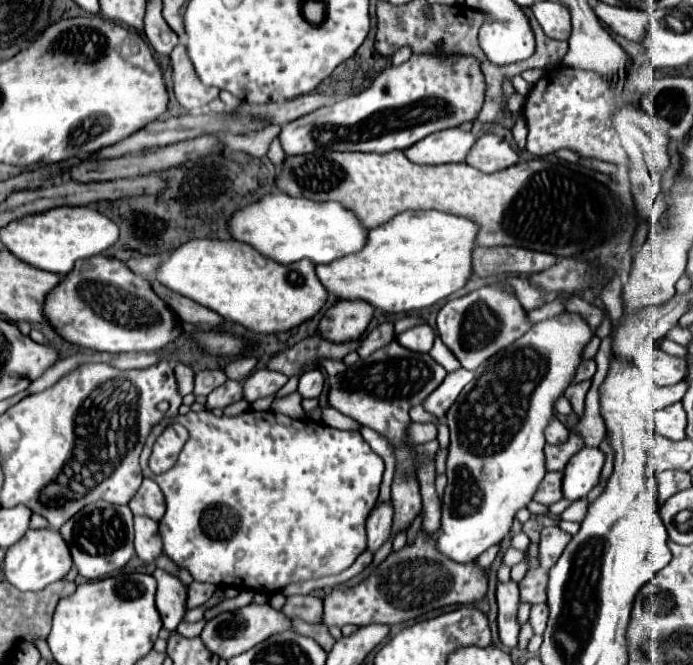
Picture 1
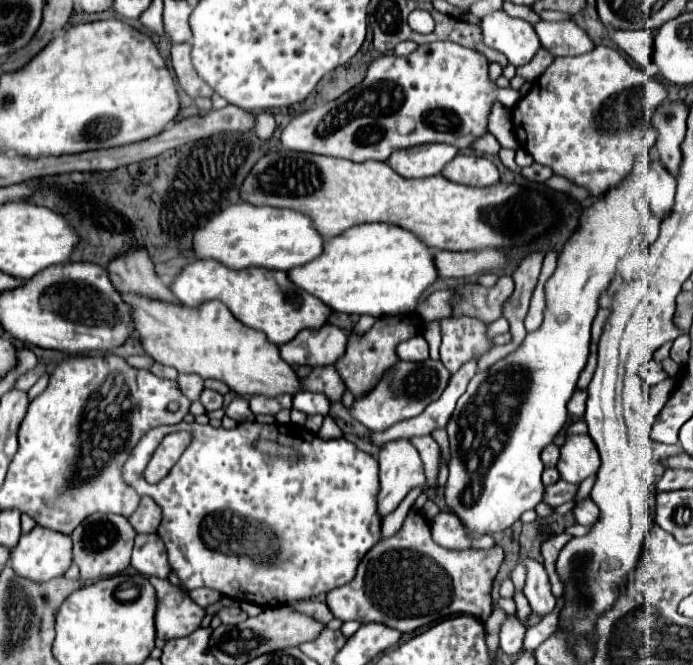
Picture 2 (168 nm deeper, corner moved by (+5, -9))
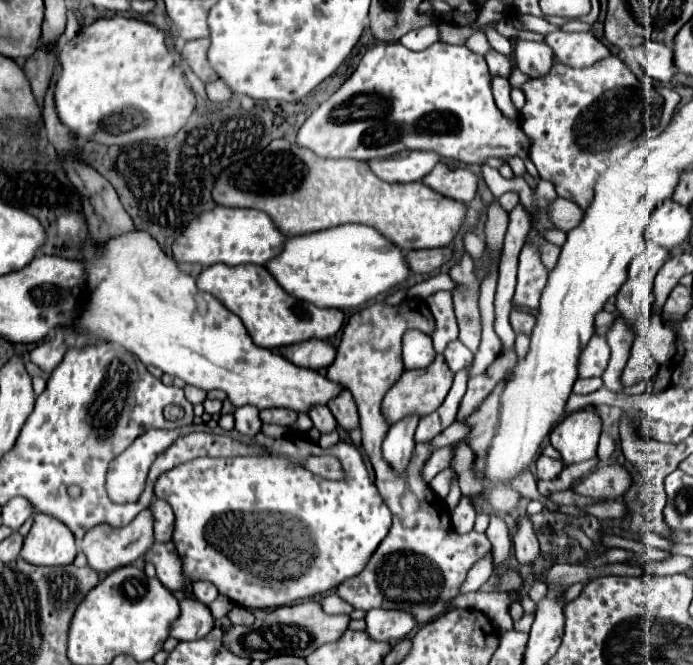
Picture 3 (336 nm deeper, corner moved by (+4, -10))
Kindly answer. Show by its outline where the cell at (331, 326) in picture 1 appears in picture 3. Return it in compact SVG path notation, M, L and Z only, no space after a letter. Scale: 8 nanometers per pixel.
M308 339L296 345L280 347L278 353L298 367L324 369L336 359L336 347L328 339Z

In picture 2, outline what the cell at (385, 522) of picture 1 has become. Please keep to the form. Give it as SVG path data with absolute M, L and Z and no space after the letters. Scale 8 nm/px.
M407 438L385 442L379 450L379 514L385 516L393 512L407 492L415 486L425 486L425 472L419 452Z

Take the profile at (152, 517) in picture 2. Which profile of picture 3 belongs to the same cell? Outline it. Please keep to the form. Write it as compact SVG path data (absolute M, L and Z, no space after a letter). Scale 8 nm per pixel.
M156 499L150 503L148 509L152 511L152 519L154 519L154 539L156 541L170 541L172 529L174 529L172 507L166 501Z

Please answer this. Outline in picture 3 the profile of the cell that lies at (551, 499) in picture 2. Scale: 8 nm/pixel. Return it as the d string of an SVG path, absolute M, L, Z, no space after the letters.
M600 465L600 469L588 473L582 483L576 483L572 491L582 497L614 501L630 487L630 475L618 465Z

